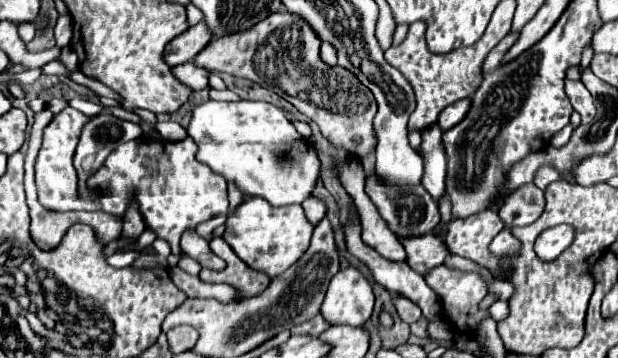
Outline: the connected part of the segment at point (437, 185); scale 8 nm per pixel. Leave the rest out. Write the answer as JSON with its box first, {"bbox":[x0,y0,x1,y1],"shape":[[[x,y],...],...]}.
{"bbox":[421,124,447,200],"shape":[[[437,124],[425,128],[421,132],[423,136],[423,162],[425,162],[425,174],[423,174],[423,180],[421,184],[429,190],[429,194],[439,200],[443,194],[445,194],[445,174],[447,174],[447,168],[445,168],[445,150],[441,148],[443,142],[441,142],[441,128]]]}

